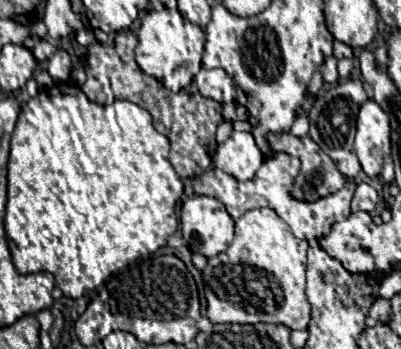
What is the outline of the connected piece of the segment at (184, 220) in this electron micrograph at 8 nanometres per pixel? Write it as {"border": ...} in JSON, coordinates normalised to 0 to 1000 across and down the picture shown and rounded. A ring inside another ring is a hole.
{"border":[[[479,562],[459,573],[449,653],[469,711],[514,739],[564,722],[584,682],[584,630],[569,619],[559,585],[519,562]]]}

